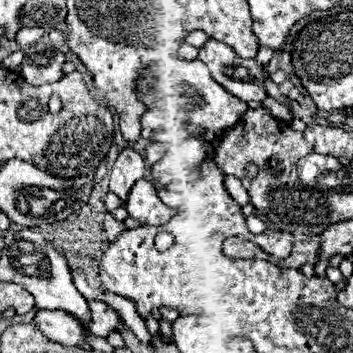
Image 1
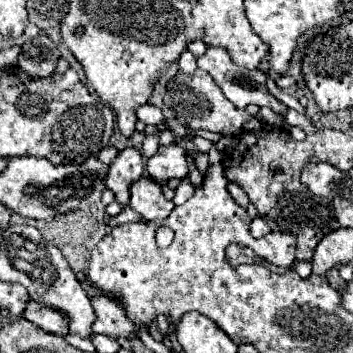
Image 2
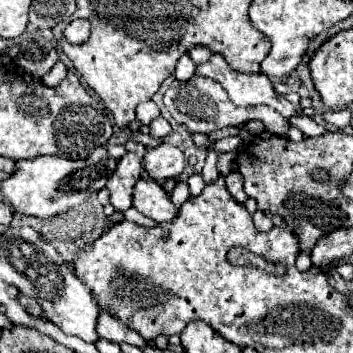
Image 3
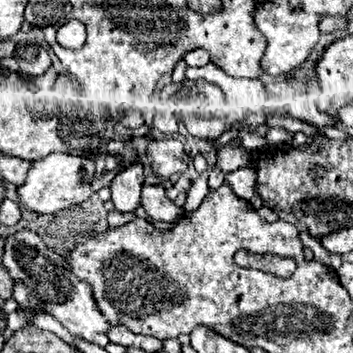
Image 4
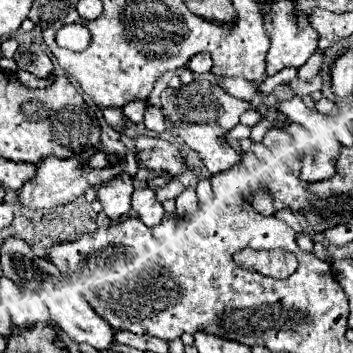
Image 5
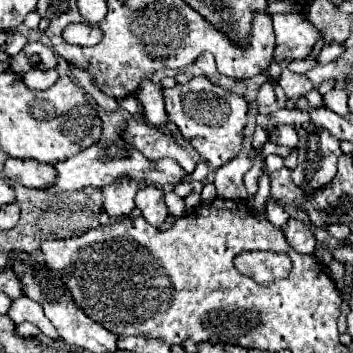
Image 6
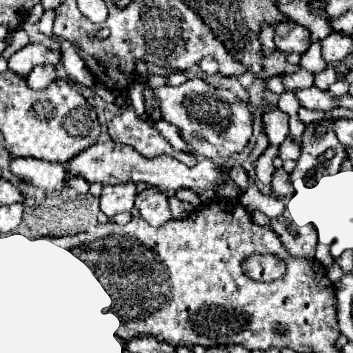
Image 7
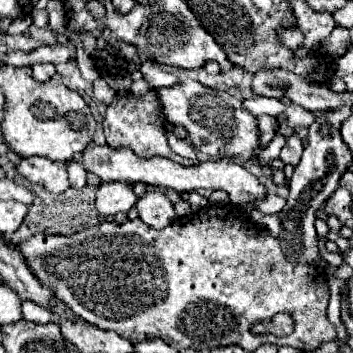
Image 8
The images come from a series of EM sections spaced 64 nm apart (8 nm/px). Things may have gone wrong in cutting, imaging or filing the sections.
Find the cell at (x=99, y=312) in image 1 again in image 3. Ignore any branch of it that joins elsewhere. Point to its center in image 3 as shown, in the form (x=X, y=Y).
(x=109, y=329)

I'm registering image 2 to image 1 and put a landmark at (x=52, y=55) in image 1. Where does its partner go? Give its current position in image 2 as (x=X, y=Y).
(x=51, y=50)

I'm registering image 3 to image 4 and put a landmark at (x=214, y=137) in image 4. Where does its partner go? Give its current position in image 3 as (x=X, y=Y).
(x=209, y=138)

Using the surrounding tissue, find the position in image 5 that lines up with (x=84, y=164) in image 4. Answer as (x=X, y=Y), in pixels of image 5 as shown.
(x=75, y=166)

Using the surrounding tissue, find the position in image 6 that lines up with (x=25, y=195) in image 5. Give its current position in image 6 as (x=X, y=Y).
(x=29, y=193)

